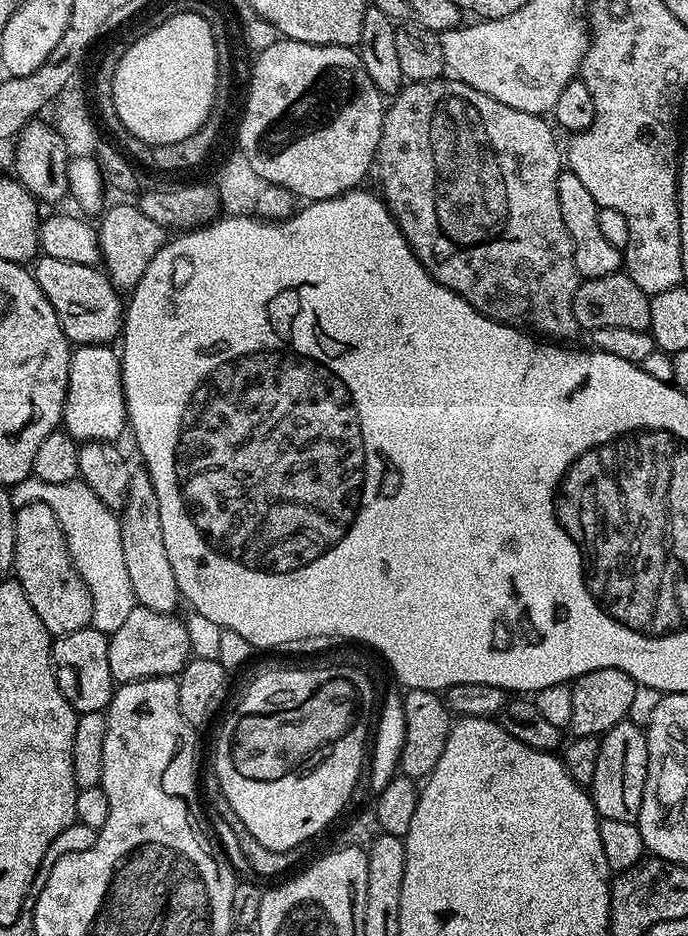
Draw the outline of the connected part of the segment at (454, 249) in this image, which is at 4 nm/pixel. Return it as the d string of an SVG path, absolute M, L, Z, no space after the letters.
M441 78L417 84L405 83L384 113L384 129L380 135L378 153L378 172L380 168L380 184L384 187L382 198L388 205L400 233L408 239L412 253L422 262L425 270L442 286L456 293L471 308L478 310L490 320L505 324L511 328L519 328L525 334L543 338L548 342L568 342L578 325L574 318L574 294L580 285L580 275L574 266L574 242L570 242L570 230L566 230L566 222L562 222L562 206L558 206L558 178L562 171L562 148L556 145L556 136L552 133L553 125L547 124L543 115L534 112L514 110L514 106L506 106L486 94L482 90L474 90L474 86L463 84L455 78Z

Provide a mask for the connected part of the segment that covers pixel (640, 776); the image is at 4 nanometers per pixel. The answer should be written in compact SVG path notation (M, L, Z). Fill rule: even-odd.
M630 719L623 720L599 737L598 766L590 785L596 815L614 822L637 823L642 810L642 794L648 773L648 737L645 729Z

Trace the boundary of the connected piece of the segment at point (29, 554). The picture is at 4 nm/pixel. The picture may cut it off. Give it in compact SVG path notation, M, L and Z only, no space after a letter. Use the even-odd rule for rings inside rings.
M32 501L15 509L16 542L12 549L11 567L16 567L14 579L22 586L34 614L42 618L42 626L53 638L89 627L92 622L92 599L86 582L72 565L68 543L58 518L50 506Z

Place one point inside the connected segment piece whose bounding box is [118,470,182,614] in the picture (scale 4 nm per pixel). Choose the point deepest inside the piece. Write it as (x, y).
(155, 587)

